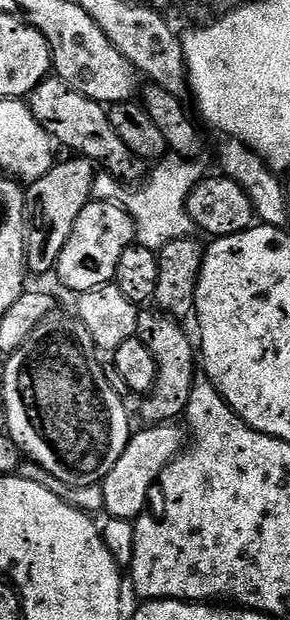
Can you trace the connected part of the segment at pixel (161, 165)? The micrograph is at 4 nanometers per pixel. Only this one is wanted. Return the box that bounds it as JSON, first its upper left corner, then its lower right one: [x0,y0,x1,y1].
[120,154,203,253]

